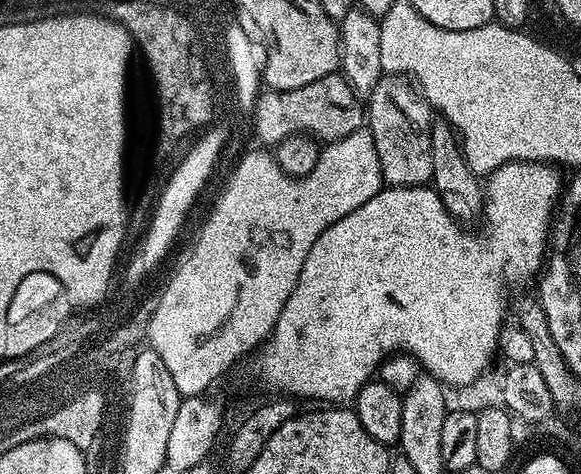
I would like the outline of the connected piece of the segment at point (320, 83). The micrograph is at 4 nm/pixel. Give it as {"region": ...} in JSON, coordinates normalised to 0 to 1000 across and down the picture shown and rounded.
{"region":[[[587,154],[552,160],[520,186],[499,192],[460,188],[446,196],[434,243],[435,289],[451,304],[477,304],[525,278],[549,302],[577,300],[606,278],[625,272],[627,232],[616,226],[618,209],[596,179]]]}

